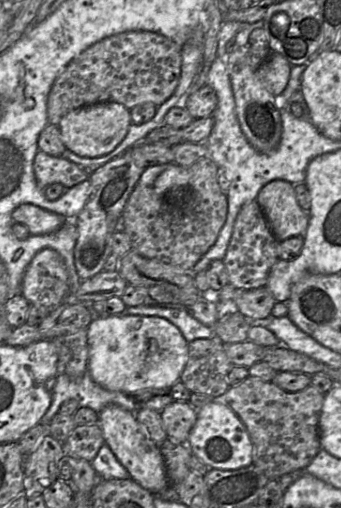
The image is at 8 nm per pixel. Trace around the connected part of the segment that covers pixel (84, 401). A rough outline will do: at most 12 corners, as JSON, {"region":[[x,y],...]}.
{"region":[[89,373],[57,374],[51,405],[39,422],[47,429],[61,404],[74,399],[97,413],[109,404],[131,413],[133,395],[105,389]]}

